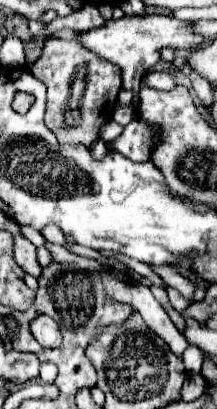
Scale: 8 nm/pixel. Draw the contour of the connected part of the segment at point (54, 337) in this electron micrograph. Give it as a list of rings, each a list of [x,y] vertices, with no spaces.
[[[38,315],[36,319],[32,319],[30,331],[43,348],[57,348],[62,343],[62,333],[58,329],[58,323],[48,315]]]

